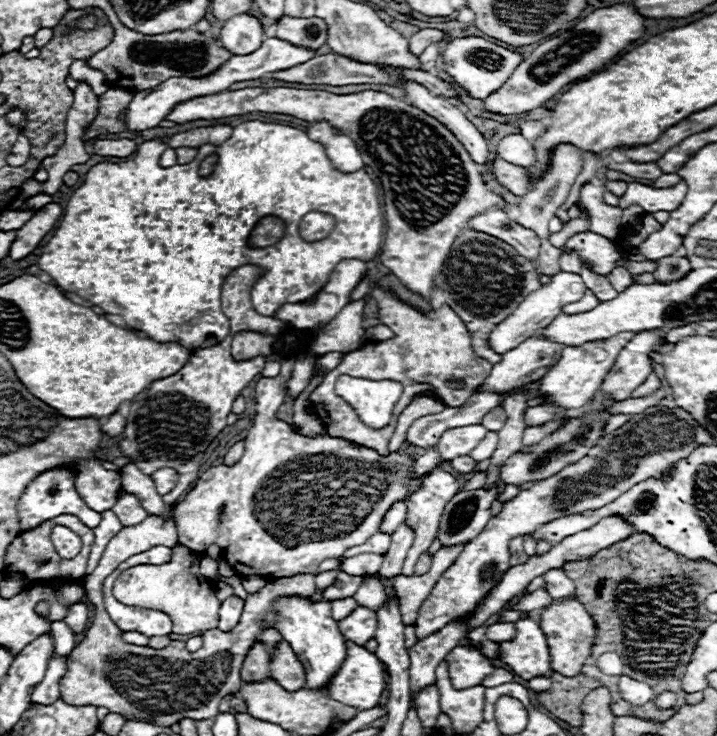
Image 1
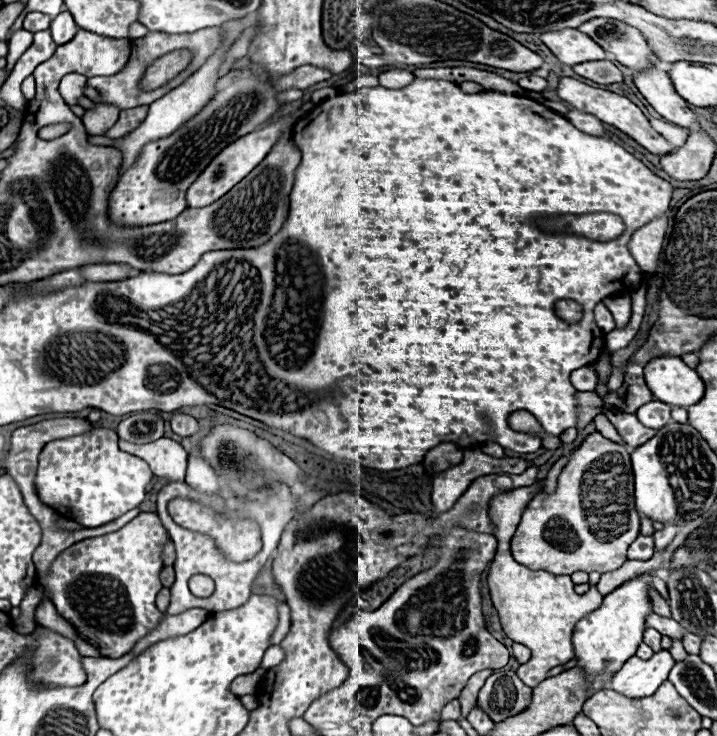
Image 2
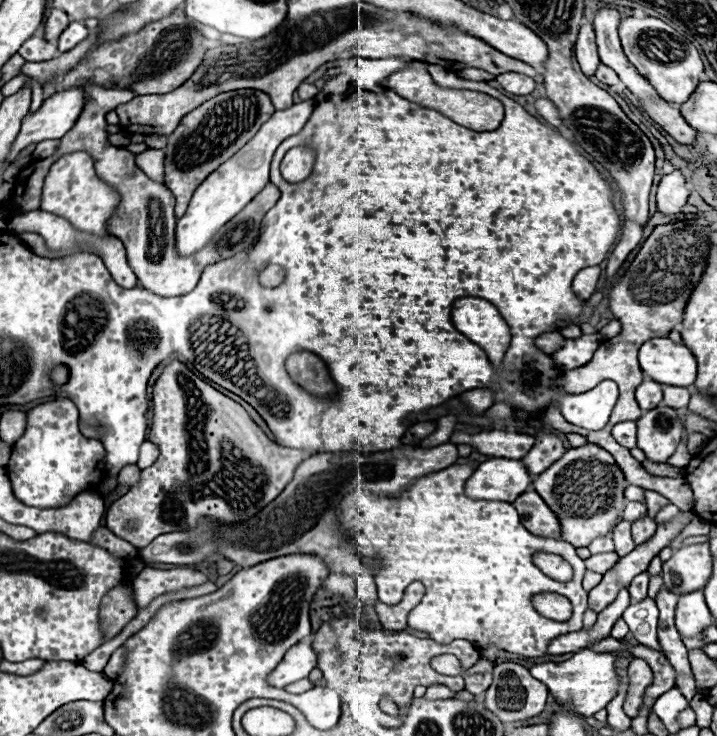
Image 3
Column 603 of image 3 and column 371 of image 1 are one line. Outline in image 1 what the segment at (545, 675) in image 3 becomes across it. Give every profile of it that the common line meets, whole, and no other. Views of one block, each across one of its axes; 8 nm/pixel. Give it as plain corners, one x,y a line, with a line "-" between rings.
348,642
348,660
344,660
340,672
334,676
328,696
362,712
378,706
384,688
384,668
376,654

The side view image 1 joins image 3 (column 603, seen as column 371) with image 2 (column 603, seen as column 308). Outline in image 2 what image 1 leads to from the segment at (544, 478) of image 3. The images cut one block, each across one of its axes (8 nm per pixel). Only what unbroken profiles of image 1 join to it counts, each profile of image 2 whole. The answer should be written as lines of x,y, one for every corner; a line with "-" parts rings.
592,432
586,440
576,448
562,468
556,490
546,494
546,490
538,492
526,506
518,530
512,538
512,556
532,568
532,570
548,570
552,574
572,574
572,572
612,572
620,568
628,558
628,544
636,540
640,534
640,516
634,504
634,476
630,454
626,446
606,440
600,432

